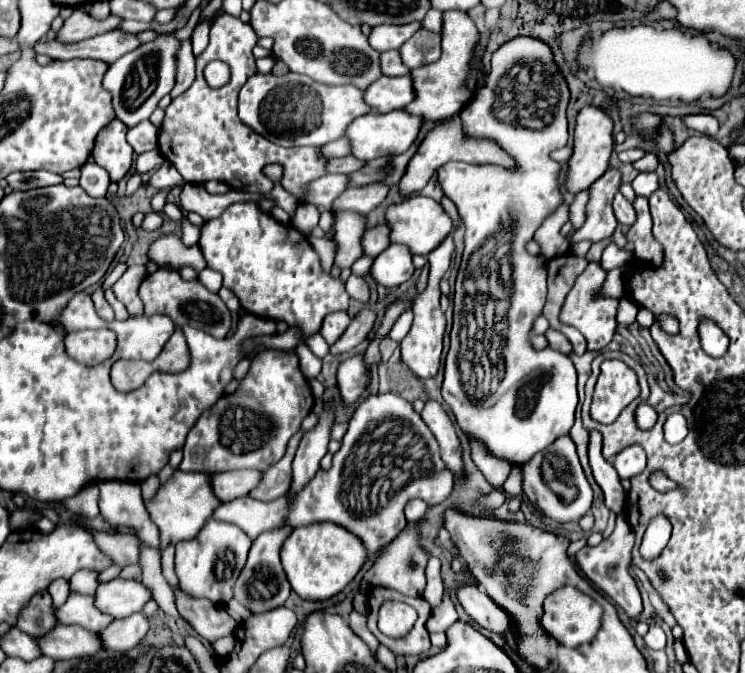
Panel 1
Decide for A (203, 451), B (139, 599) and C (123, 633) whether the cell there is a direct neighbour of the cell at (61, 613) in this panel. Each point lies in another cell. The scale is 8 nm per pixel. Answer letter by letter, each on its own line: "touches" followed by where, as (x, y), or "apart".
A: apart
B: touches (101, 609)
C: touches (105, 627)

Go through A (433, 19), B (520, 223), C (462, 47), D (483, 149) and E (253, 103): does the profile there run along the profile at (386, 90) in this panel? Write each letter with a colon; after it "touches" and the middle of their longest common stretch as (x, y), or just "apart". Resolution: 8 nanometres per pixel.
A: apart
B: apart
C: touches (413, 91)
D: apart
E: touches (365, 102)

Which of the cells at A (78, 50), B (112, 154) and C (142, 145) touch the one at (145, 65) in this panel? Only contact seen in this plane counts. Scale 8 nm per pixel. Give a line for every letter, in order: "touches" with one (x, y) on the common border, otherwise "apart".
A: touches (125, 54)
B: touches (121, 121)
C: touches (139, 122)

